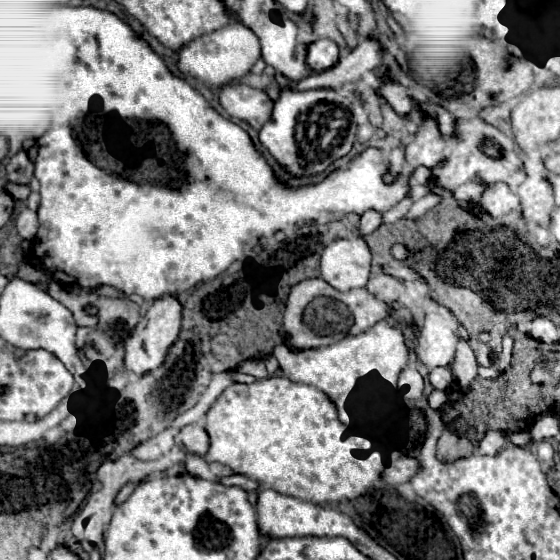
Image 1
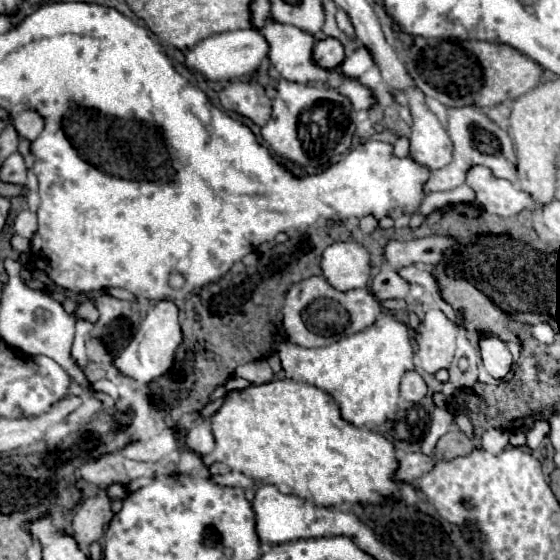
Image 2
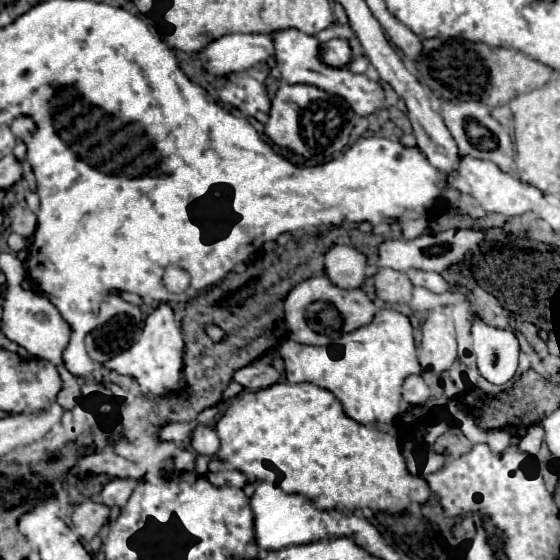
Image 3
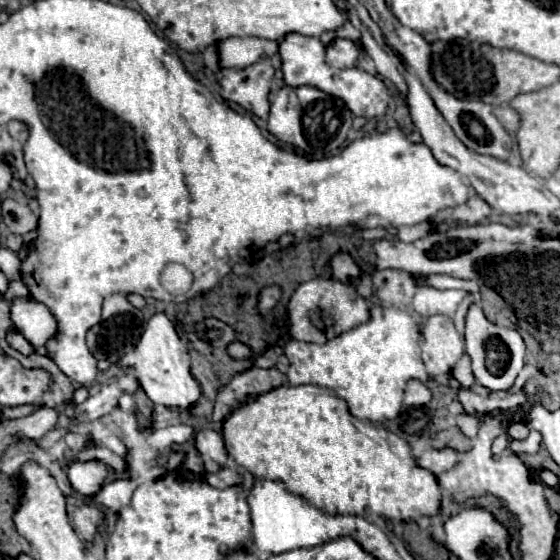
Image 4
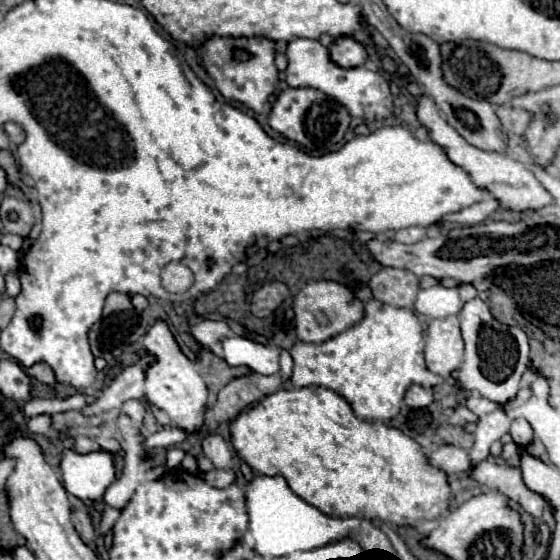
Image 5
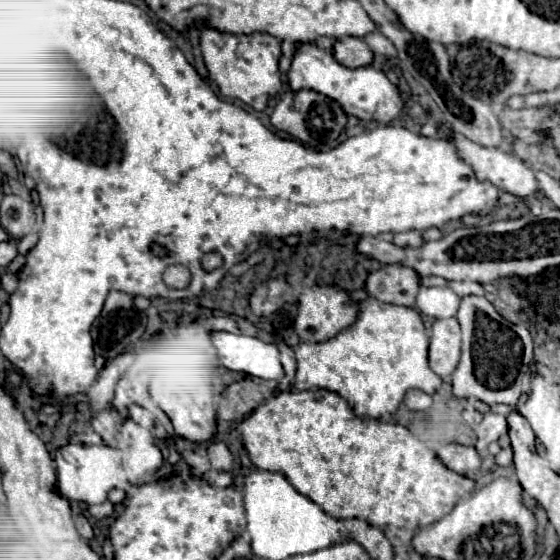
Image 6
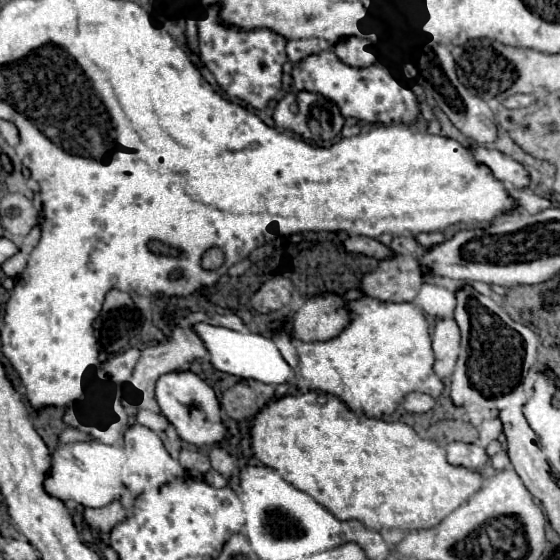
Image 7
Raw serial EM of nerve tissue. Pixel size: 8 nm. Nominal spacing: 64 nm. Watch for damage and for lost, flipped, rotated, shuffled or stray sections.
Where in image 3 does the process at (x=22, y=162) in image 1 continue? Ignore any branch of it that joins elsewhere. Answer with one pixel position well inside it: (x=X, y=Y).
(x=7, y=172)

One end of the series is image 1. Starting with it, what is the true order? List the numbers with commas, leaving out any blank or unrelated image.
1, 2, 3, 4, 5, 6, 7

